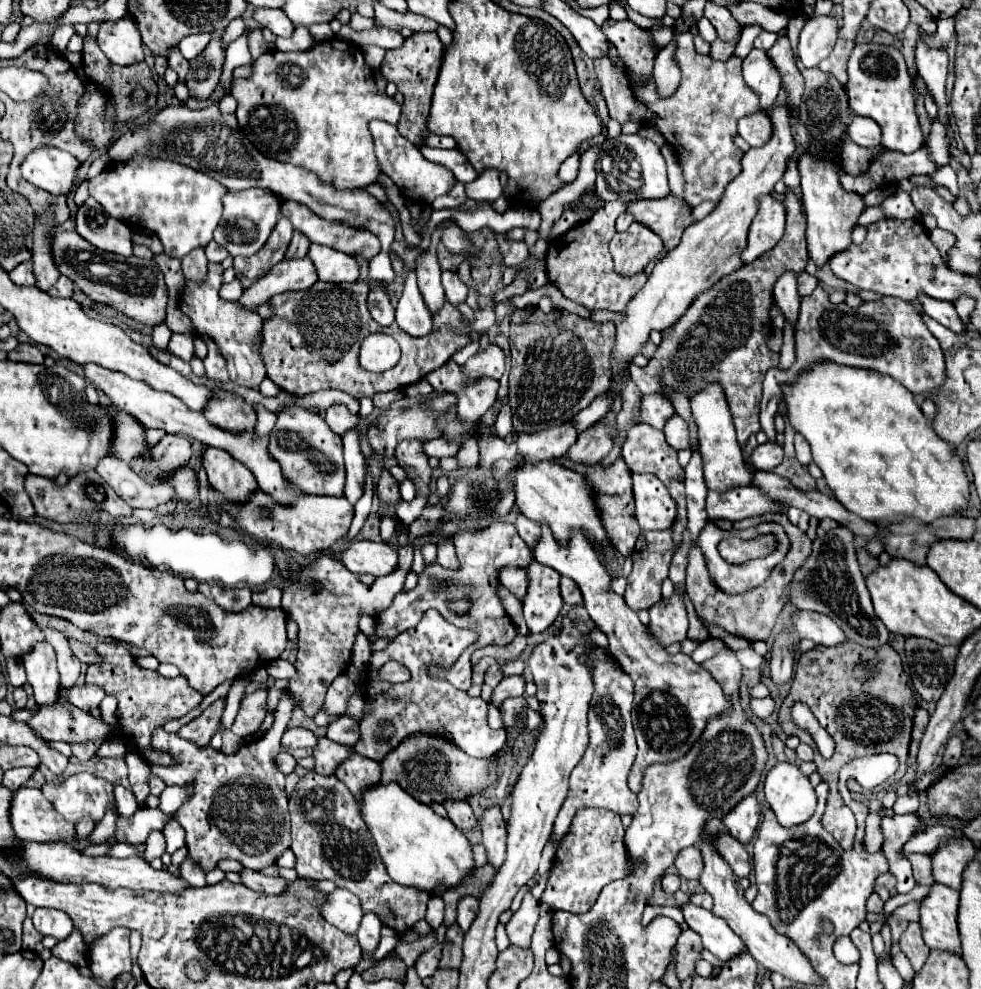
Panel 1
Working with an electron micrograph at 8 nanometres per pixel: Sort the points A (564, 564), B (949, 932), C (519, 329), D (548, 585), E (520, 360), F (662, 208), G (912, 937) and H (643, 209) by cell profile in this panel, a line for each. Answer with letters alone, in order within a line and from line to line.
A
B
C E
D
F H
G

